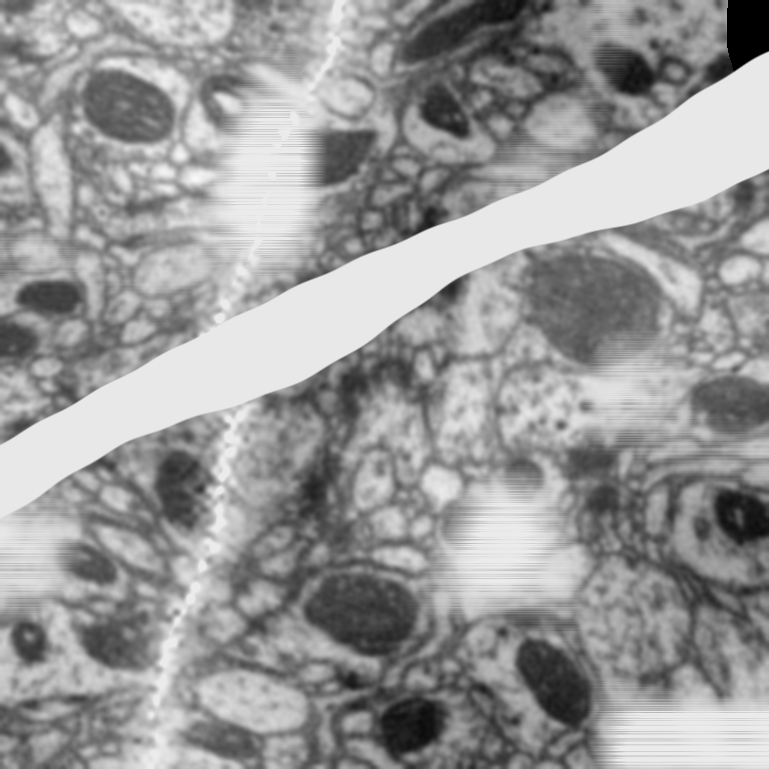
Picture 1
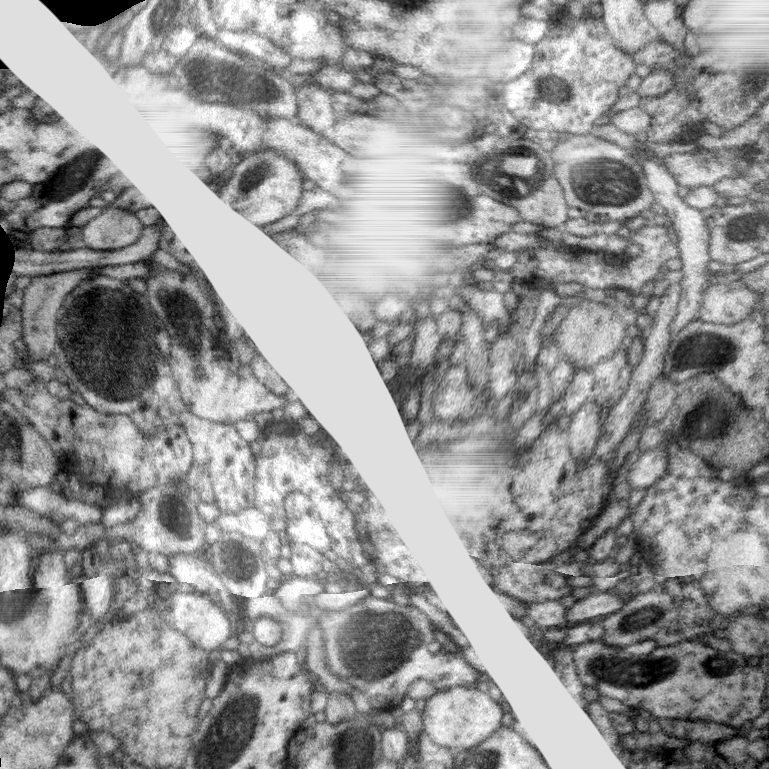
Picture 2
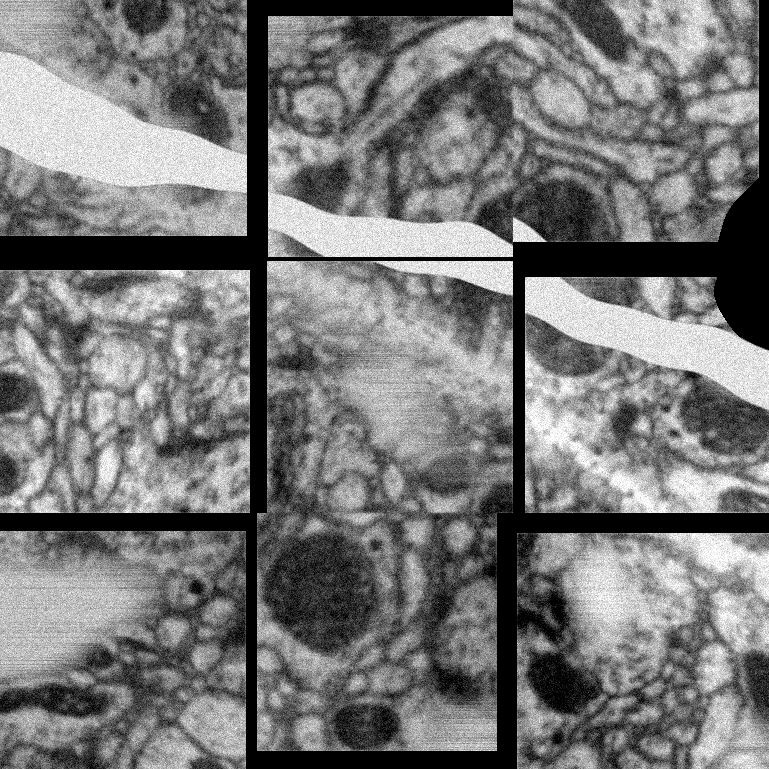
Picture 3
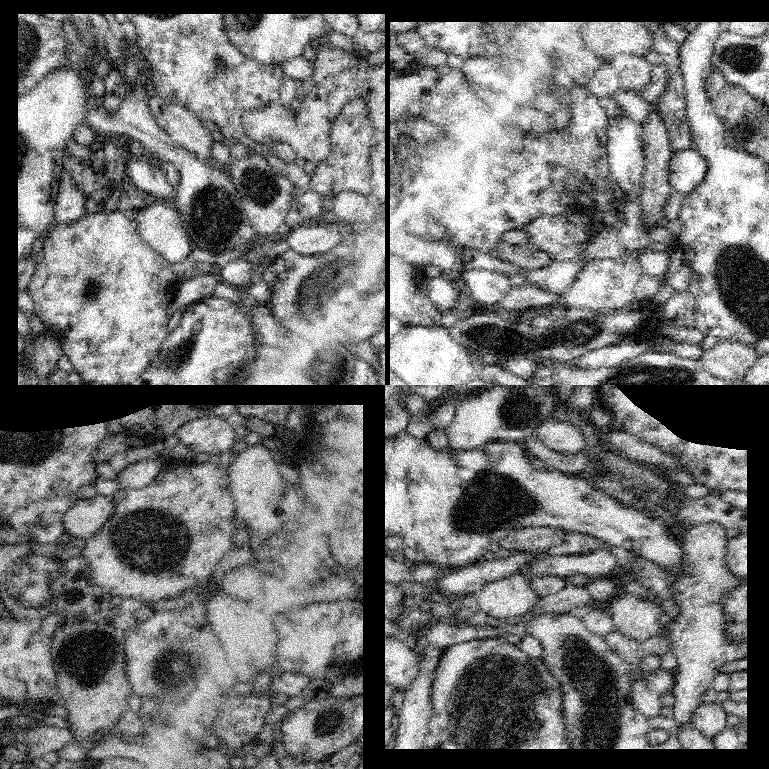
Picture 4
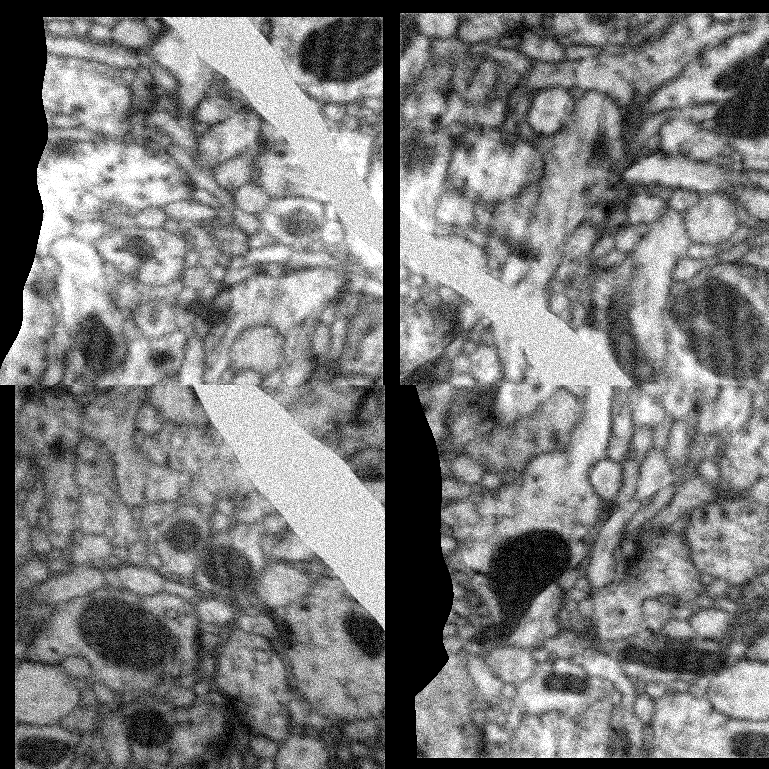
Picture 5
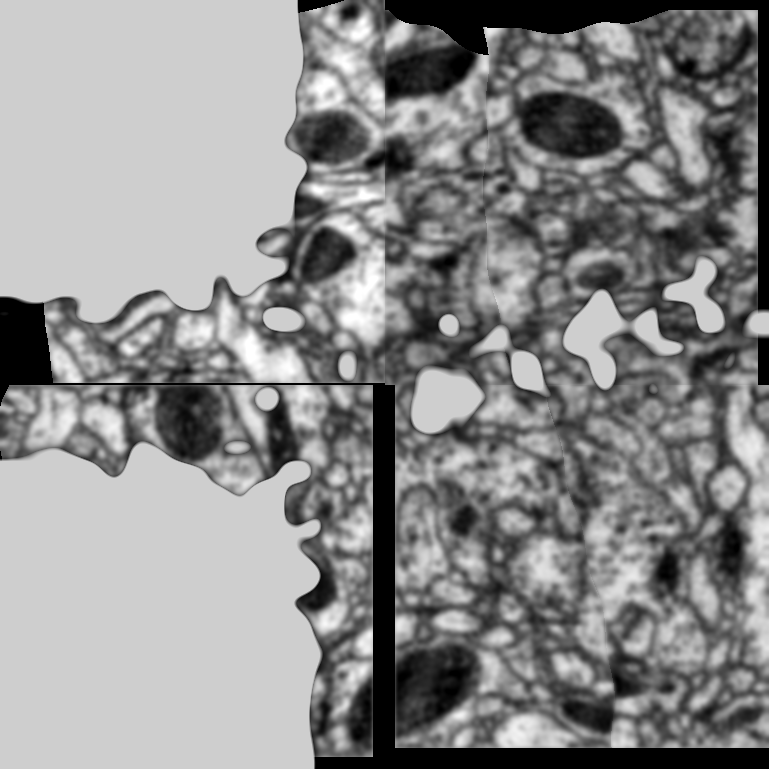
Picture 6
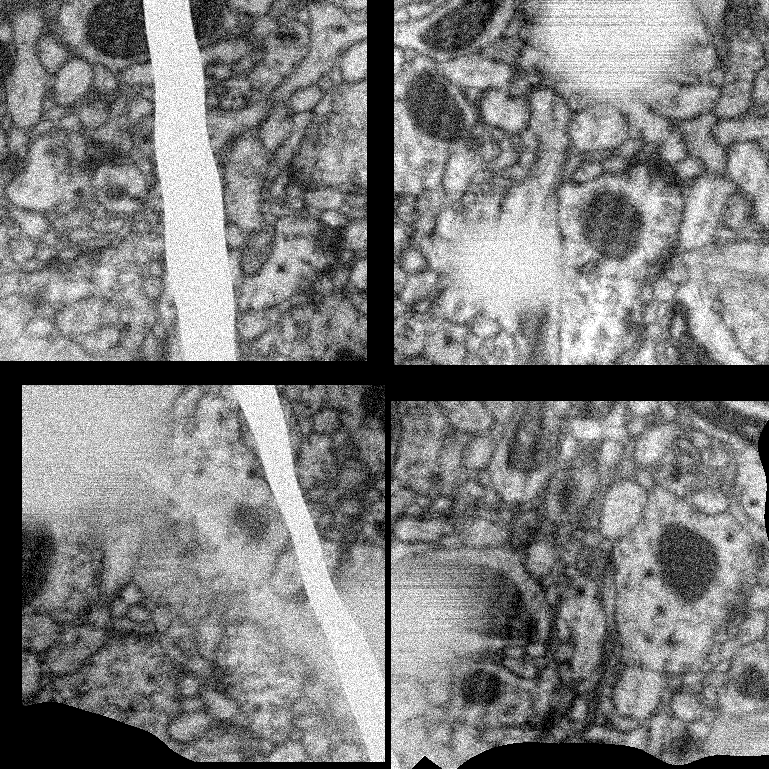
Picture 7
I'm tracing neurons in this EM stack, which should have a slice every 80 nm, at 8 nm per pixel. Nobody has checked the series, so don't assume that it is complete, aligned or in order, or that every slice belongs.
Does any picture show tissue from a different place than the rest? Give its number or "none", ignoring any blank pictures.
none

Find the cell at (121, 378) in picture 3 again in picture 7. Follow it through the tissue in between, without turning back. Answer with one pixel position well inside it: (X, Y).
(83, 316)

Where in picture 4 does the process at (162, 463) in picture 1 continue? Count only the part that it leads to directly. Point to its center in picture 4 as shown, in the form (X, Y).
(484, 178)

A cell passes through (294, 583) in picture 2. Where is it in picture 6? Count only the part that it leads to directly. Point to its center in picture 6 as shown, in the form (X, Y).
(399, 630)

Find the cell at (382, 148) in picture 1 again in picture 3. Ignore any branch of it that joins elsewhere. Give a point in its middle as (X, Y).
(604, 8)

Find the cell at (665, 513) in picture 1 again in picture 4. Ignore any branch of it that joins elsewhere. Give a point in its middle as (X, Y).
(70, 205)

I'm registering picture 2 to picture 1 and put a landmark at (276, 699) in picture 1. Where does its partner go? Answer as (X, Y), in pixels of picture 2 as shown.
(449, 714)

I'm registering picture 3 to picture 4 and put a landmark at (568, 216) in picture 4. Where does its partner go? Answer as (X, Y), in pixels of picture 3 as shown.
(132, 555)

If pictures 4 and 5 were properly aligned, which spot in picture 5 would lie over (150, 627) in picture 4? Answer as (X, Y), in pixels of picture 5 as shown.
(340, 127)

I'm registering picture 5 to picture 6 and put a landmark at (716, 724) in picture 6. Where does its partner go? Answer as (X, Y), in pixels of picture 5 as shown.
(588, 687)

